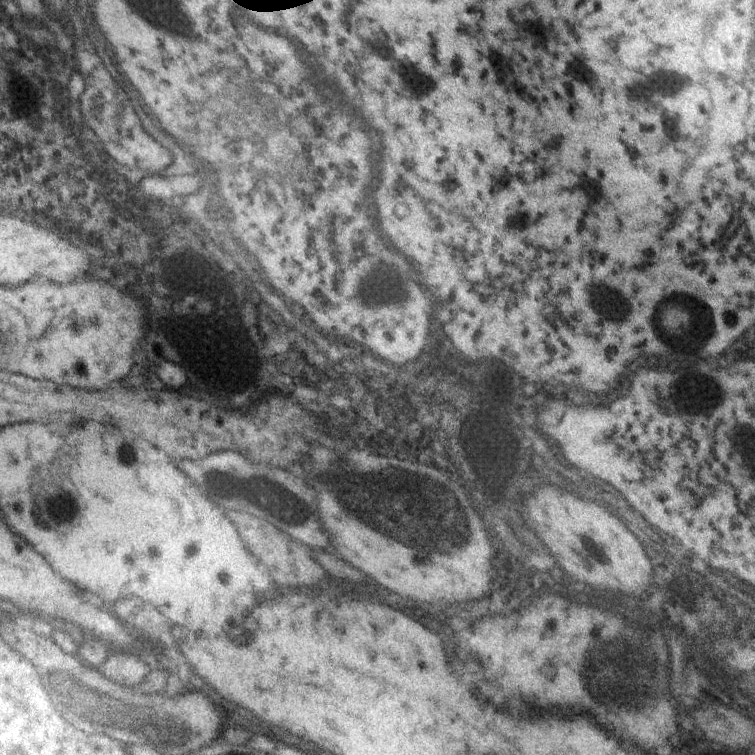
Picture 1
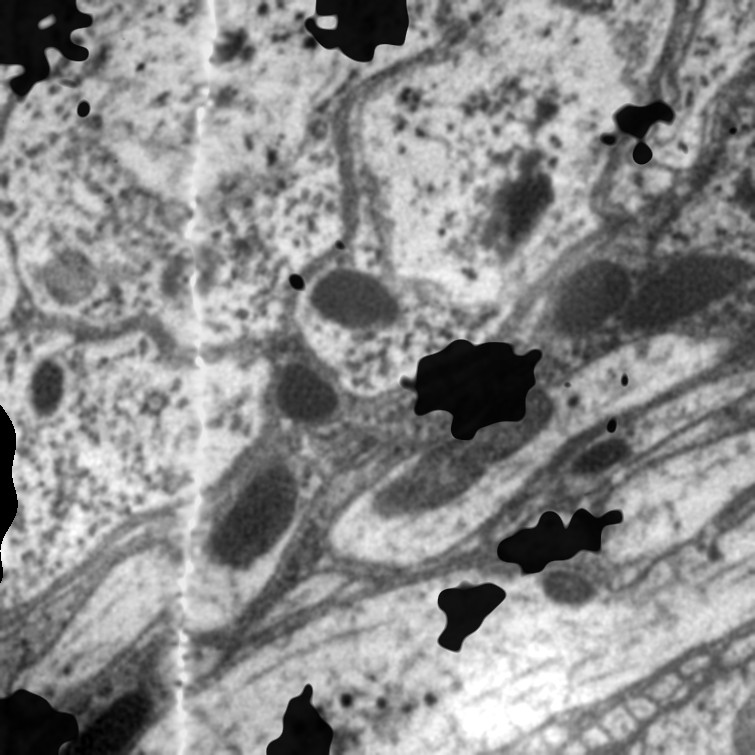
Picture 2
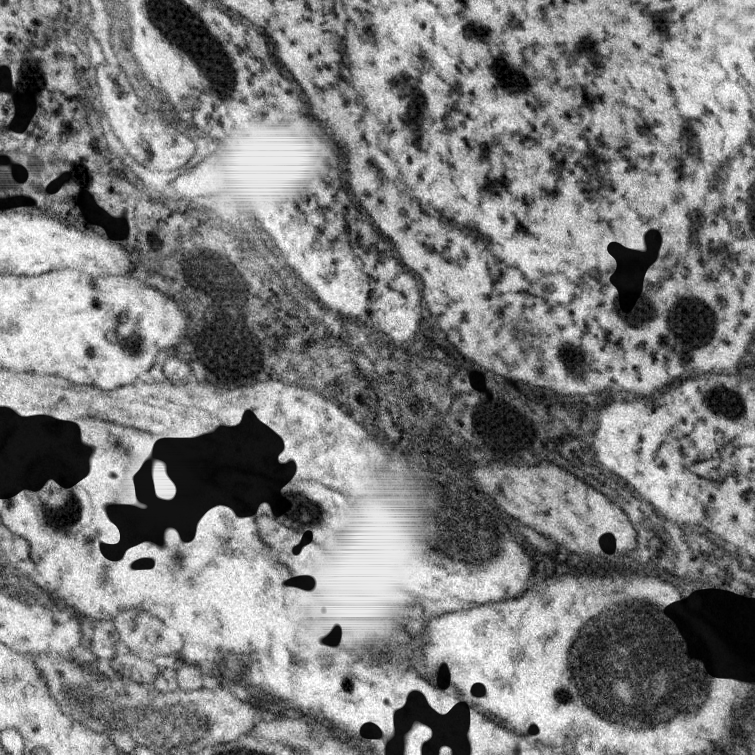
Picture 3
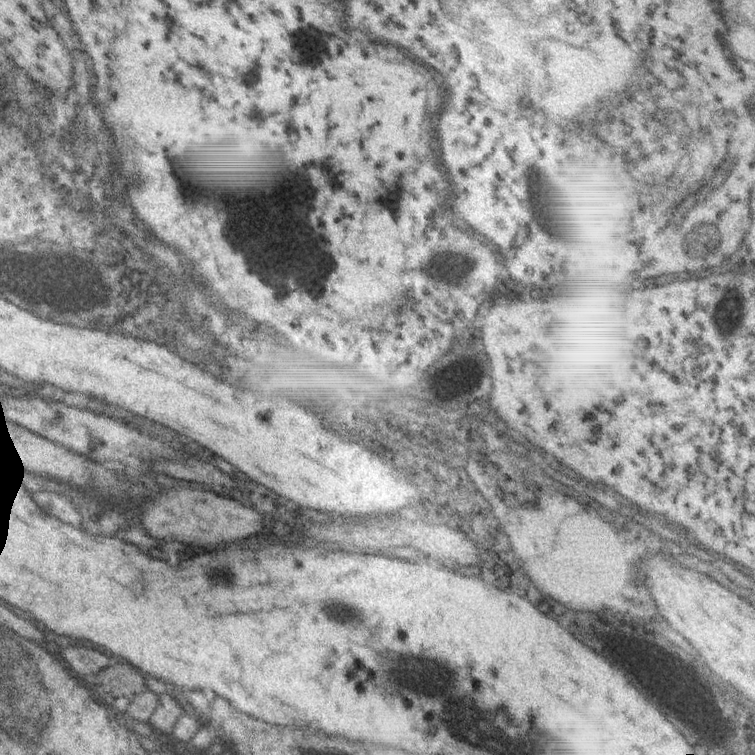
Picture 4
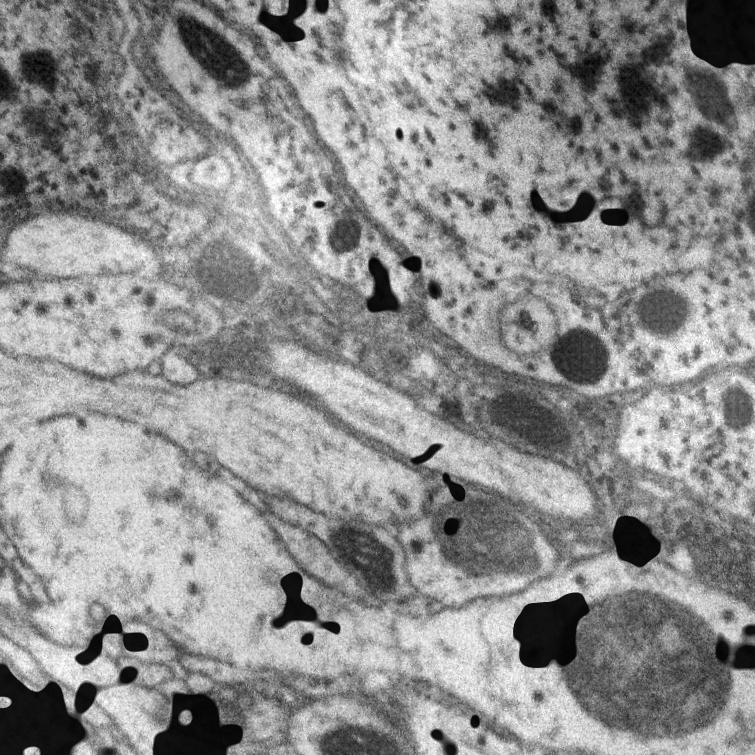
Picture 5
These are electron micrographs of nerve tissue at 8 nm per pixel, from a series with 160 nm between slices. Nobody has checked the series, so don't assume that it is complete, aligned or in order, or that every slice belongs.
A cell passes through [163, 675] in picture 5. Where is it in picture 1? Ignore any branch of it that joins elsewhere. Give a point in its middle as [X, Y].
[123, 667]

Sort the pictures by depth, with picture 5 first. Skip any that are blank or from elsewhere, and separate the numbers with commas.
5, 3, 1, 2, 4

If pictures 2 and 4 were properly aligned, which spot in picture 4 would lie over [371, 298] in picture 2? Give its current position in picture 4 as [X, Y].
[402, 271]

